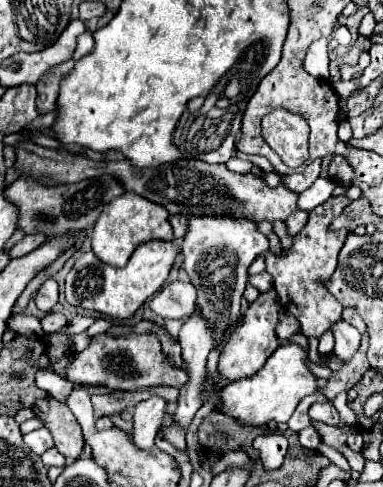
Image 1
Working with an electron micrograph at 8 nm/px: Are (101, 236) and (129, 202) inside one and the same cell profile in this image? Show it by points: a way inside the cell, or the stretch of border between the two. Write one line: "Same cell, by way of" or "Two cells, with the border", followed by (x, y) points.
Same cell, by way of (110, 221)

